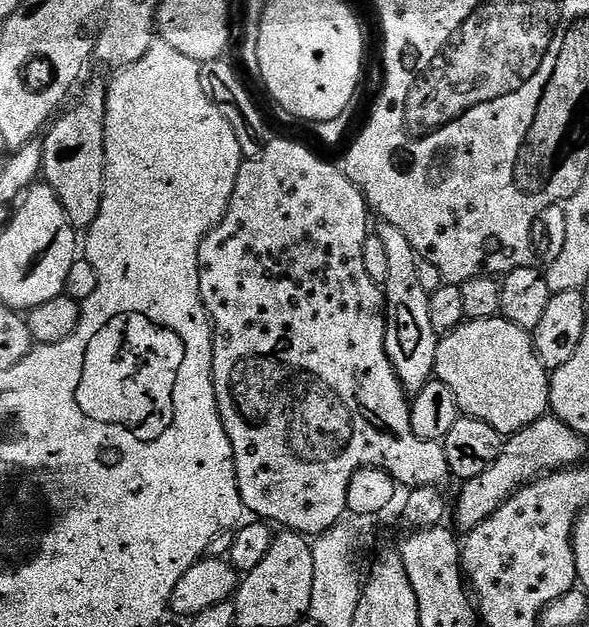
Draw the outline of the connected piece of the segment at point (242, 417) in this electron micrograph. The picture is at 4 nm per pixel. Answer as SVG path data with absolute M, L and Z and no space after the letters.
M271 138L262 152L249 156L243 162L236 177L236 189L230 198L230 208L226 211L226 216L202 238L198 254L200 293L210 315L210 322L214 324L216 401L222 424L228 433L228 441L232 445L243 508L249 514L251 511L254 514L251 516L259 520L279 523L279 528L297 531L307 537L320 536L343 522L342 515L347 514L346 502L352 477L368 467L389 471L395 482L403 488L406 486L406 489L434 487L451 478L445 446L438 441L416 437L410 420L411 400L386 352L384 291L376 281L372 281L372 277L368 277L368 269L364 269L364 245L366 236L372 231L370 218L372 215L361 189L347 177L339 164L337 167L336 164L321 159L302 143Z

